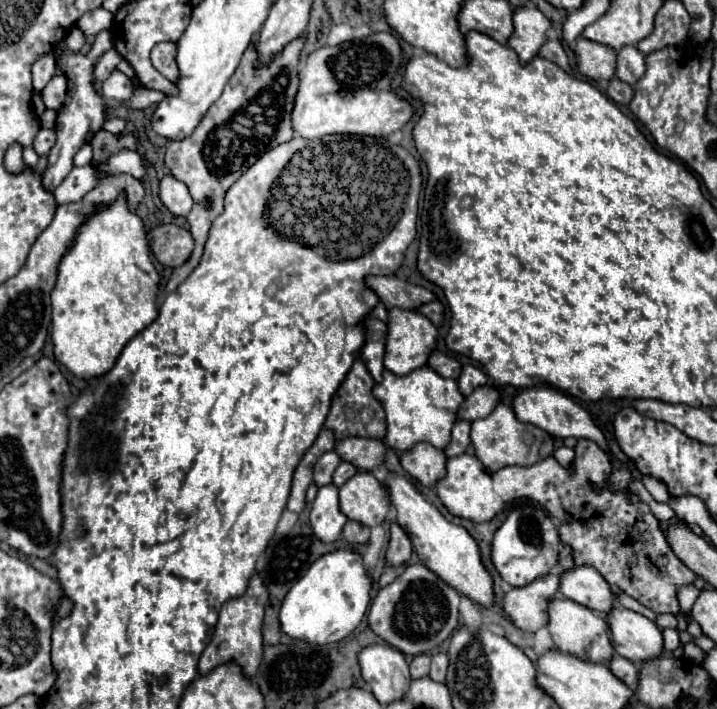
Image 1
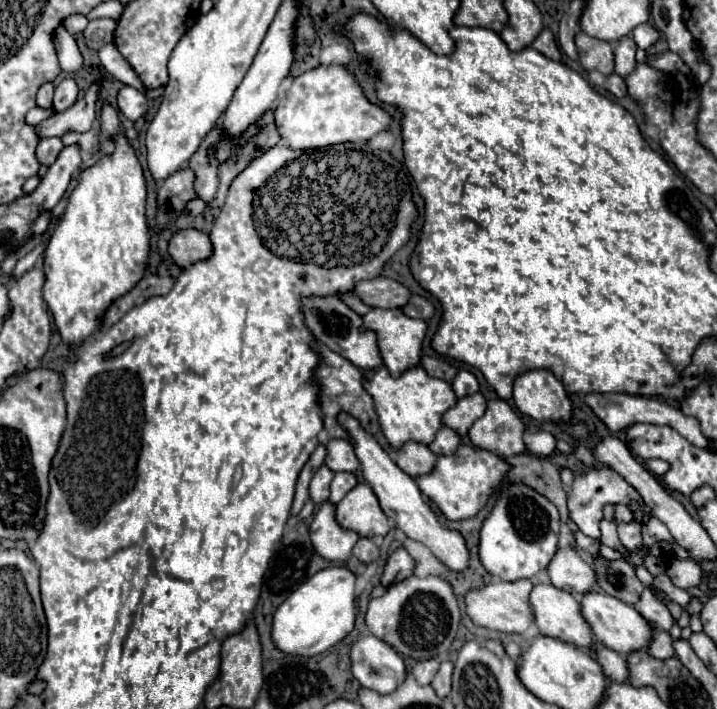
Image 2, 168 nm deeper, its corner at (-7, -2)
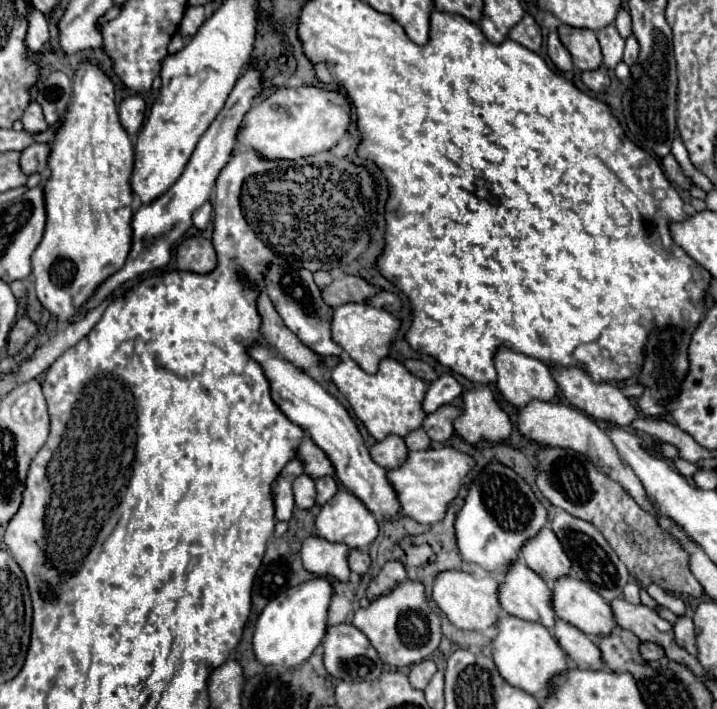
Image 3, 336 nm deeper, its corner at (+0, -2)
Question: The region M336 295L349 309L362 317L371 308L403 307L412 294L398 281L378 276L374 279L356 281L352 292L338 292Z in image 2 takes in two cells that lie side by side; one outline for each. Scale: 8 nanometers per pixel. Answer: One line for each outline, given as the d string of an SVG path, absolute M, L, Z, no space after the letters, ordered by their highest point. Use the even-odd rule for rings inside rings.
M384 276L356 281L352 293L359 297L363 304L383 309L403 307L412 295L405 285Z
M338 292L336 295L340 297L341 301L343 301L349 309L358 313L361 317L372 308L369 307L369 305L363 304L363 301L359 300L359 297L355 296L352 292Z

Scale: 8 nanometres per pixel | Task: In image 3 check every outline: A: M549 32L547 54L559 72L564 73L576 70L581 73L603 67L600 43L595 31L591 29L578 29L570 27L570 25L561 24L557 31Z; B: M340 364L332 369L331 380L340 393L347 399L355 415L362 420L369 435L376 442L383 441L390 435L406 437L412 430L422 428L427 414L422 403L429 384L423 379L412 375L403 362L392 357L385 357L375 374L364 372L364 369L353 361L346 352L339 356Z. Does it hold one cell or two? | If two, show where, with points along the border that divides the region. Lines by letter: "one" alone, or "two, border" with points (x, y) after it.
A: two, border (557, 31), (559, 40), (571, 56), (574, 69)
B: one

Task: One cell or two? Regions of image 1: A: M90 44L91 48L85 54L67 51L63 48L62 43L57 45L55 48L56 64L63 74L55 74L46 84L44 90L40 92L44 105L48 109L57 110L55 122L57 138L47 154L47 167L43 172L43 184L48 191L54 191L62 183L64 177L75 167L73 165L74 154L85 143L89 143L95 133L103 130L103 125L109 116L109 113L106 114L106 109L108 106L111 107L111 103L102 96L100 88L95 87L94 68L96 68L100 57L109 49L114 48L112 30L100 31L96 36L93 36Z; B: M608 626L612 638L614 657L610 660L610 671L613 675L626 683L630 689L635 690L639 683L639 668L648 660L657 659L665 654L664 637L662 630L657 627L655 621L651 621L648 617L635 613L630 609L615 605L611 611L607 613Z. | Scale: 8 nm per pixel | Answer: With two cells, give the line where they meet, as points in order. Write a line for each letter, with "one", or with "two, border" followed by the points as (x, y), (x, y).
A: two, border (62, 74), (66, 80), (66, 97), (56, 109)
B: two, border (615, 654), (617, 653), (629, 659), (638, 668)

